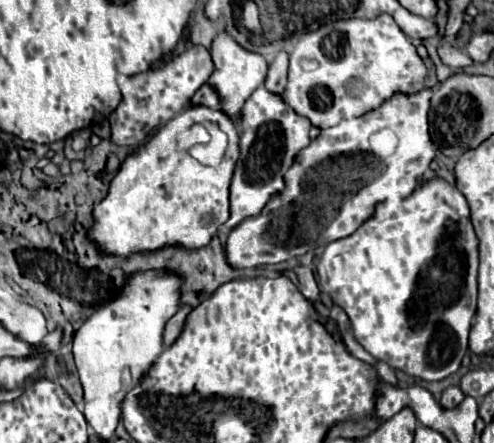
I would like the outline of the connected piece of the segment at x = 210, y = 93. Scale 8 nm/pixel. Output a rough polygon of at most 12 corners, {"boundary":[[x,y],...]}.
{"boundary":[[208,83],[192,97],[192,105],[220,109],[218,95]]}

